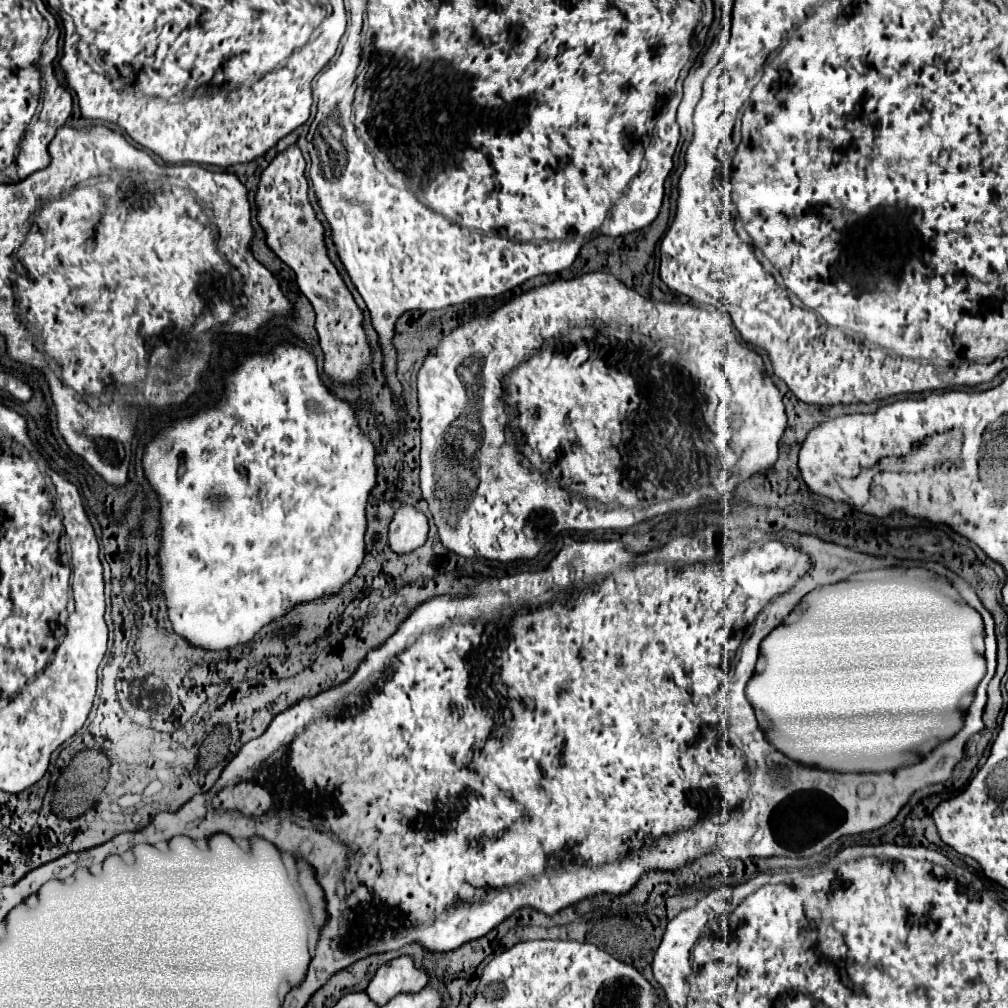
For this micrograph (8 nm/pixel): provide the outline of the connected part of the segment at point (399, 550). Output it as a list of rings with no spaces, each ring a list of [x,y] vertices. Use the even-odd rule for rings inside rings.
[[[402,506],[388,526],[388,546],[396,554],[408,554],[424,546],[428,536],[428,518],[414,506]]]

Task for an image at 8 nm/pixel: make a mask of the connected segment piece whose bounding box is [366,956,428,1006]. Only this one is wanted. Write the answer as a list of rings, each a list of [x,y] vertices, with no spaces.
[[[400,956],[378,968],[366,992],[378,1006],[384,1006],[396,994],[418,992],[426,984],[428,984],[428,974],[414,966],[412,956]]]

